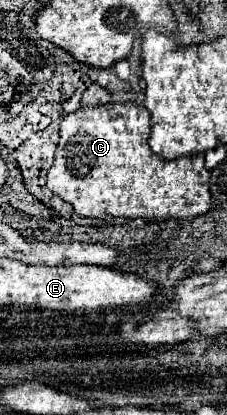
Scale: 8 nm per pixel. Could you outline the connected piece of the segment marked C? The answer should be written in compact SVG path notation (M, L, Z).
M109 103L103 107L83 107L75 113L69 113L59 123L59 145L55 153L53 167L47 175L47 187L73 205L77 215L95 217L95 219L191 219L205 215L209 211L211 195L209 195L209 171L203 165L203 155L179 157L173 161L163 161L149 149L149 133L151 133L151 115L143 105L135 103Z

